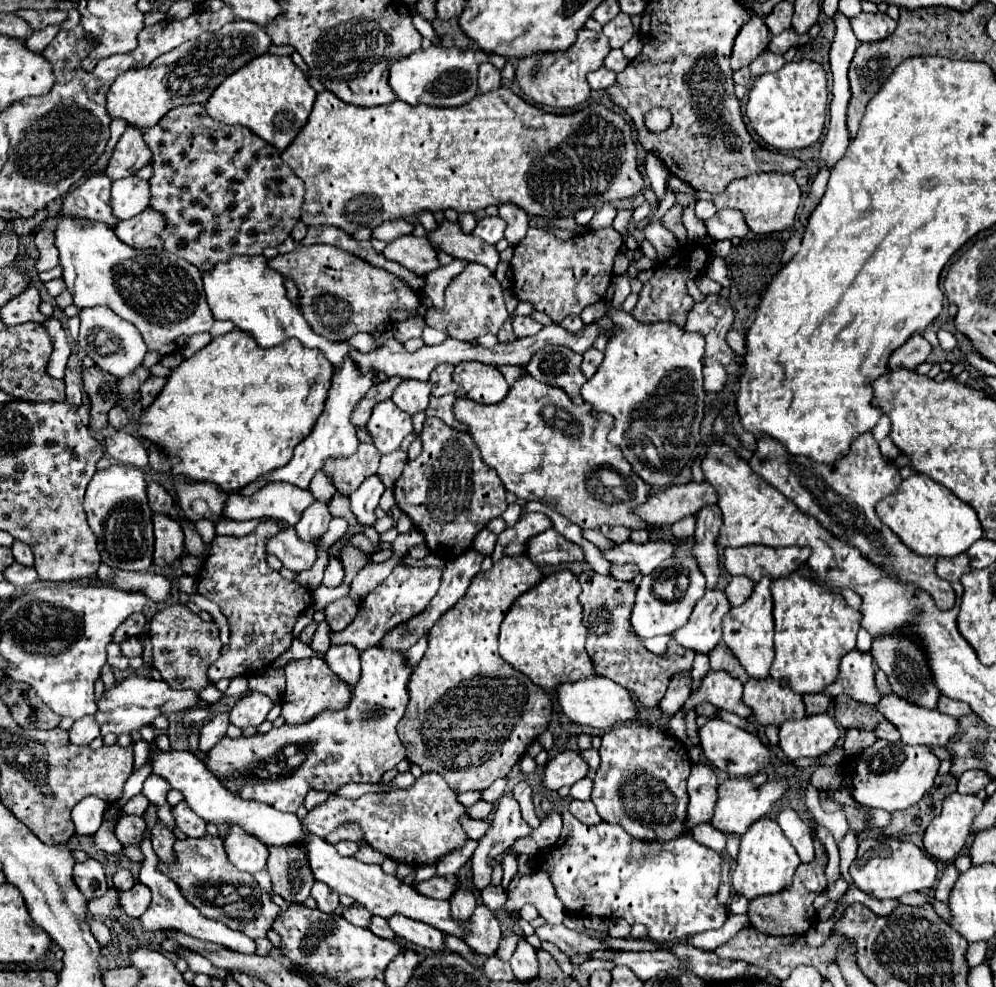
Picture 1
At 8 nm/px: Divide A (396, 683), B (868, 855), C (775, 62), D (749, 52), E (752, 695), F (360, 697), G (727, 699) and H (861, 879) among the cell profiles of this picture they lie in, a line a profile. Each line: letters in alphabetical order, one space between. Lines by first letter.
A F
B H
C
D
E
G

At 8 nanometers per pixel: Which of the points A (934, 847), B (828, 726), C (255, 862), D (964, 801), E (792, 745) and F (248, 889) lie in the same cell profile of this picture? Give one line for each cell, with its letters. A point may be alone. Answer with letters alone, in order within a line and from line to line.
A D
B E
C
F

